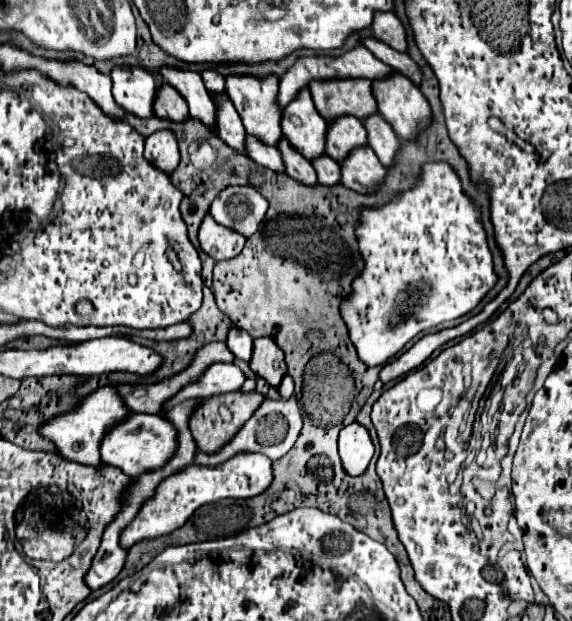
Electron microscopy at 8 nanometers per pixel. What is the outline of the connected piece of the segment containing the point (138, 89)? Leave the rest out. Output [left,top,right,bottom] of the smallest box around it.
[114,68,156,118]

